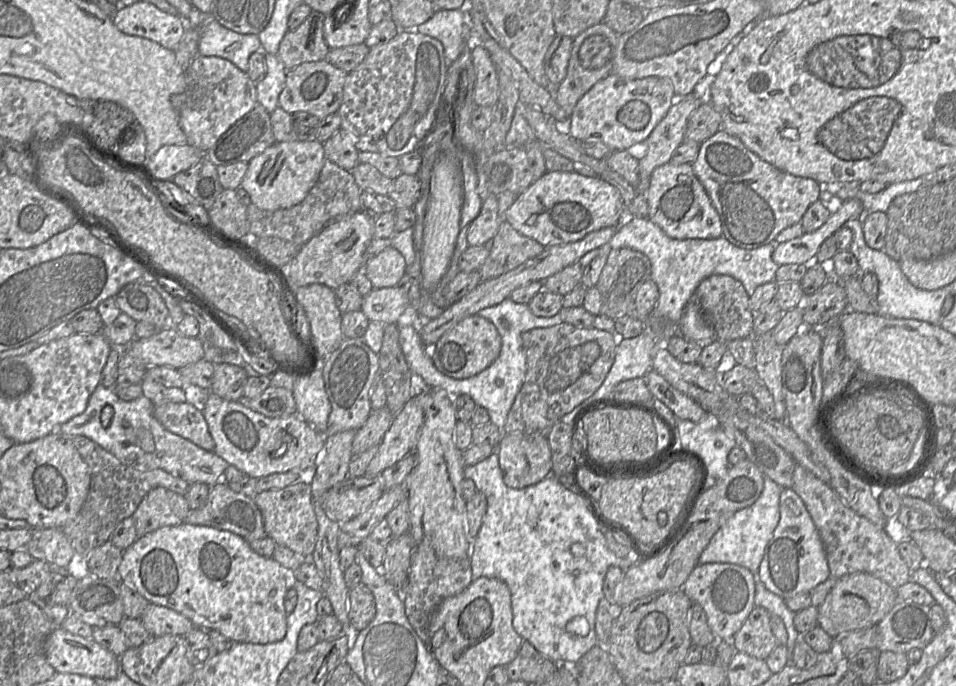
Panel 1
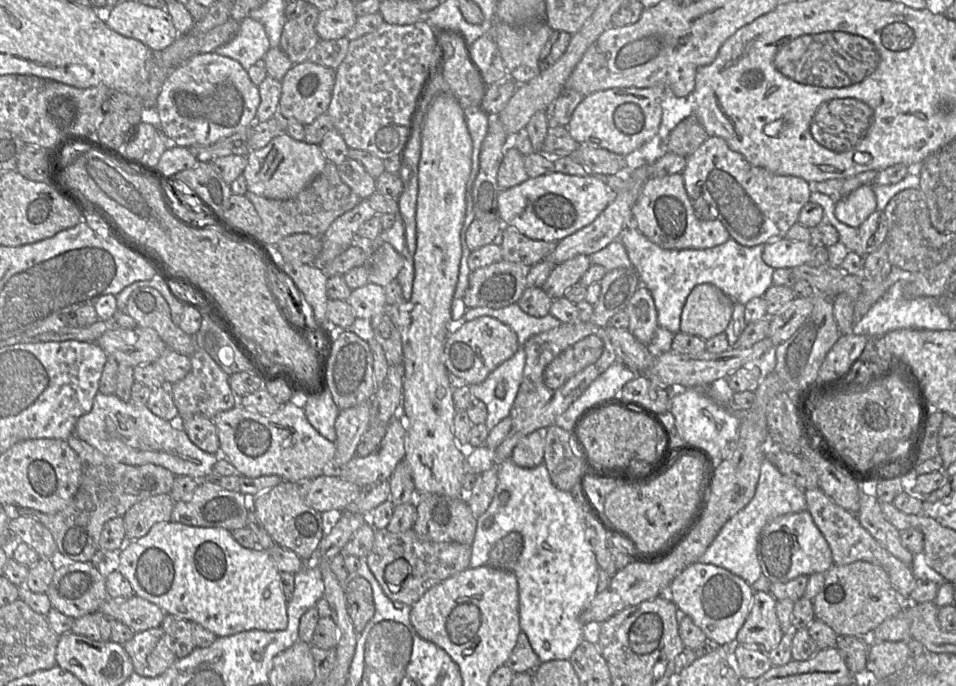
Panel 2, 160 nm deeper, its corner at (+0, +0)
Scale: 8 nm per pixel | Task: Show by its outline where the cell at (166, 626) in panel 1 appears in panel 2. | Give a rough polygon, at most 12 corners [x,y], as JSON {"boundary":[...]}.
{"boundary":[[136,595],[109,597],[99,611],[135,633],[161,627],[160,607]]}

